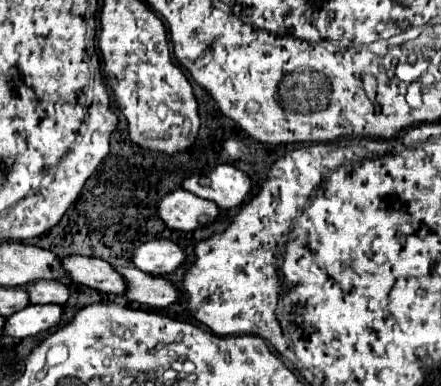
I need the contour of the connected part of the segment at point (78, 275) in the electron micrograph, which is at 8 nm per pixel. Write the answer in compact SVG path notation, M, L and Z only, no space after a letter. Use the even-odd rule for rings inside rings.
M67 256L63 258L63 268L67 270L73 282L79 282L109 294L125 294L127 284L123 284L123 276L119 276L117 270L101 258Z

